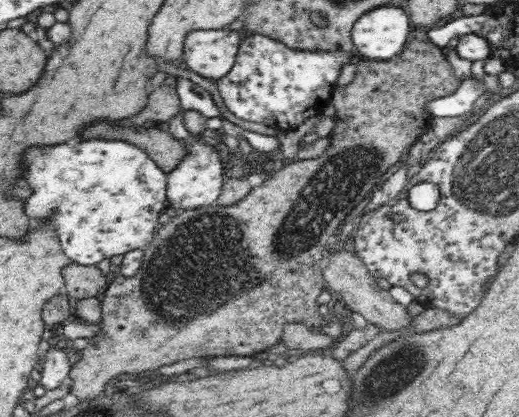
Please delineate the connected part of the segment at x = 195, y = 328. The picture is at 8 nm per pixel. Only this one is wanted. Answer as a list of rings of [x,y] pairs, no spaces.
[[[414,41],[407,43],[402,52],[392,56],[387,60],[370,60],[361,59],[356,64],[355,76],[351,83],[346,86],[338,86],[334,88],[331,95],[330,103],[336,108],[334,123],[335,126],[330,133],[330,144],[328,149],[324,151],[324,155],[316,157],[316,159],[308,159],[306,161],[296,161],[284,166],[280,171],[275,172],[270,178],[264,180],[253,191],[232,206],[210,205],[206,207],[198,207],[198,209],[188,209],[188,211],[180,212],[177,216],[173,216],[167,223],[157,228],[152,243],[149,243],[143,250],[143,262],[140,271],[137,271],[132,277],[124,277],[123,275],[115,275],[110,278],[106,285],[107,290],[101,300],[102,325],[101,330],[93,337],[91,344],[88,344],[81,352],[80,360],[71,365],[67,384],[70,386],[69,393],[72,393],[78,401],[86,401],[88,399],[96,399],[94,395],[90,395],[88,385],[106,385],[112,376],[142,373],[142,371],[150,371],[150,369],[158,369],[162,365],[168,365],[182,359],[190,359],[192,357],[215,357],[220,355],[249,355],[254,356],[264,350],[269,350],[275,343],[279,343],[282,339],[282,331],[286,323],[304,324],[310,331],[317,332],[318,328],[326,325],[332,315],[327,318],[320,316],[318,312],[319,304],[316,298],[324,289],[323,268],[322,263],[324,256],[322,251],[329,243],[329,237],[335,234],[339,228],[342,219],[346,215],[356,212],[368,200],[372,191],[374,191],[385,179],[386,170],[392,167],[398,161],[404,159],[404,155],[408,153],[409,148],[419,141],[422,134],[430,127],[432,128],[433,115],[427,110],[427,103],[433,99],[440,99],[440,96],[447,96],[449,93],[455,92],[459,86],[459,80],[454,76],[452,67],[443,57],[441,49],[432,43]]]

